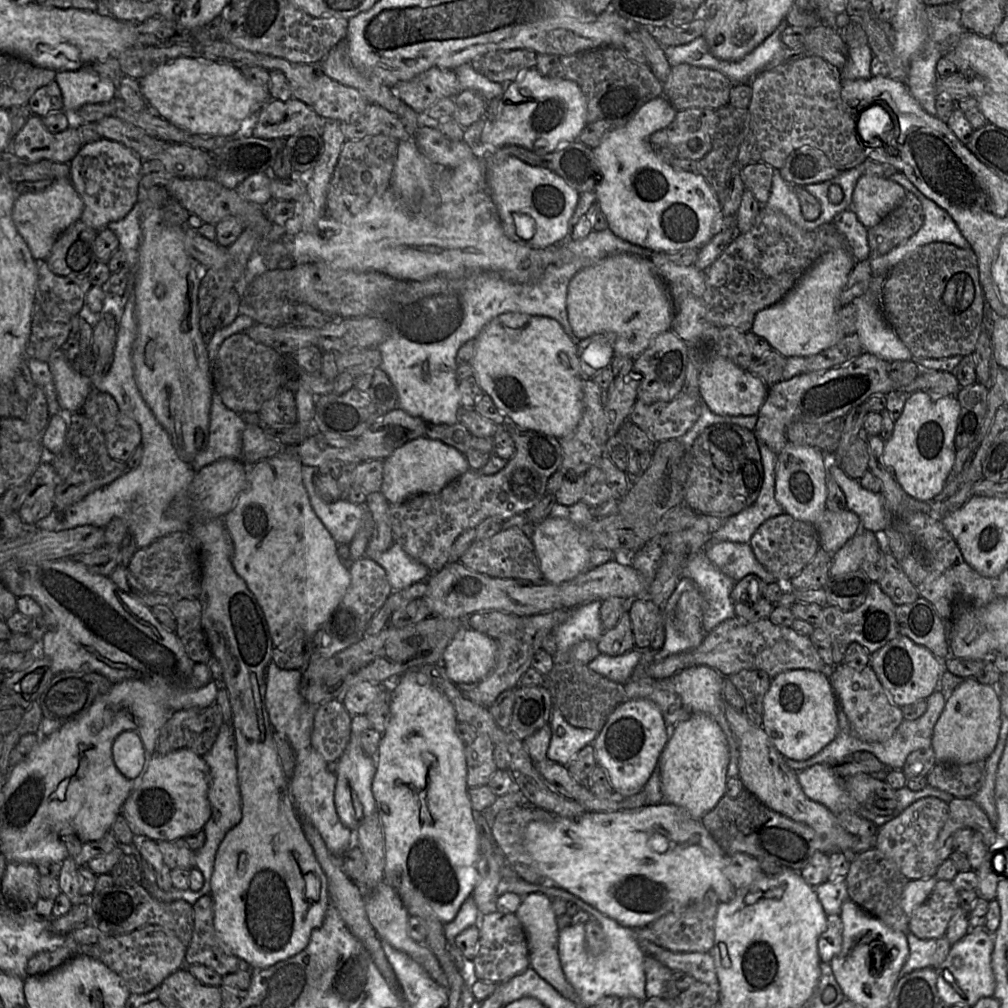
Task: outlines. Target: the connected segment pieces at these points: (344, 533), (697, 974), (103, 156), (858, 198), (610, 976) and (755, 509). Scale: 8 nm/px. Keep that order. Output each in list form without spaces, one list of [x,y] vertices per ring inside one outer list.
[[[313,466],[302,467],[303,483],[311,505],[336,543],[350,544],[364,518],[366,507],[343,499],[331,503],[324,501],[315,486],[317,472],[318,468]]]
[[[665,949],[653,957],[669,969],[683,971],[719,992],[719,981],[711,953],[672,952]]]
[[[100,139],[83,144],[68,164],[71,183],[84,203],[80,220],[94,230],[100,231],[111,222],[123,219],[137,203],[143,161],[132,149],[118,142]]]
[[[862,175],[853,193],[853,210],[859,221],[871,228],[879,224],[904,199],[906,190],[898,183],[876,175]]]
[[[502,877],[497,886],[496,896],[505,892],[515,893],[521,897],[530,893],[541,892],[549,898],[559,897],[565,901],[572,901],[582,910],[586,911],[590,915],[590,918],[594,918],[599,922],[605,933],[605,949],[597,955],[590,953],[586,947],[585,924],[572,924],[559,930],[558,933],[558,953],[561,968],[567,982],[578,994],[583,1006],[592,1007],[598,1000],[605,996],[618,996],[621,999],[634,997],[641,1001],[647,998],[644,971],[644,957],[646,953],[637,941],[635,929],[620,925],[582,899],[577,898],[556,884],[549,883],[549,881],[533,884],[520,877]]]
[[[758,440],[758,444],[764,469],[764,482],[759,496],[748,508],[727,518],[721,528],[712,533],[712,537],[709,540],[709,545],[722,541],[749,543],[755,531],[766,520],[785,513],[783,507],[775,499],[775,465],[777,454],[775,454],[763,441]]]

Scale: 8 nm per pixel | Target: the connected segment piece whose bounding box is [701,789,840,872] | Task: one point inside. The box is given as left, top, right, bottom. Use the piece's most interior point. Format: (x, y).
(743, 824)

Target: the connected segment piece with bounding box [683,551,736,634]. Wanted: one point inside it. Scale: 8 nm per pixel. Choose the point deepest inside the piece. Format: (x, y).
(716, 587)

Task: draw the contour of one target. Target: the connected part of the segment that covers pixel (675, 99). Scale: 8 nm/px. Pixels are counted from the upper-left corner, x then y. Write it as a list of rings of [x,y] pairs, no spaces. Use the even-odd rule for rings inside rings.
[[[682,63],[672,67],[662,88],[663,97],[677,111],[688,108],[717,110],[728,104],[734,85],[718,71]]]

